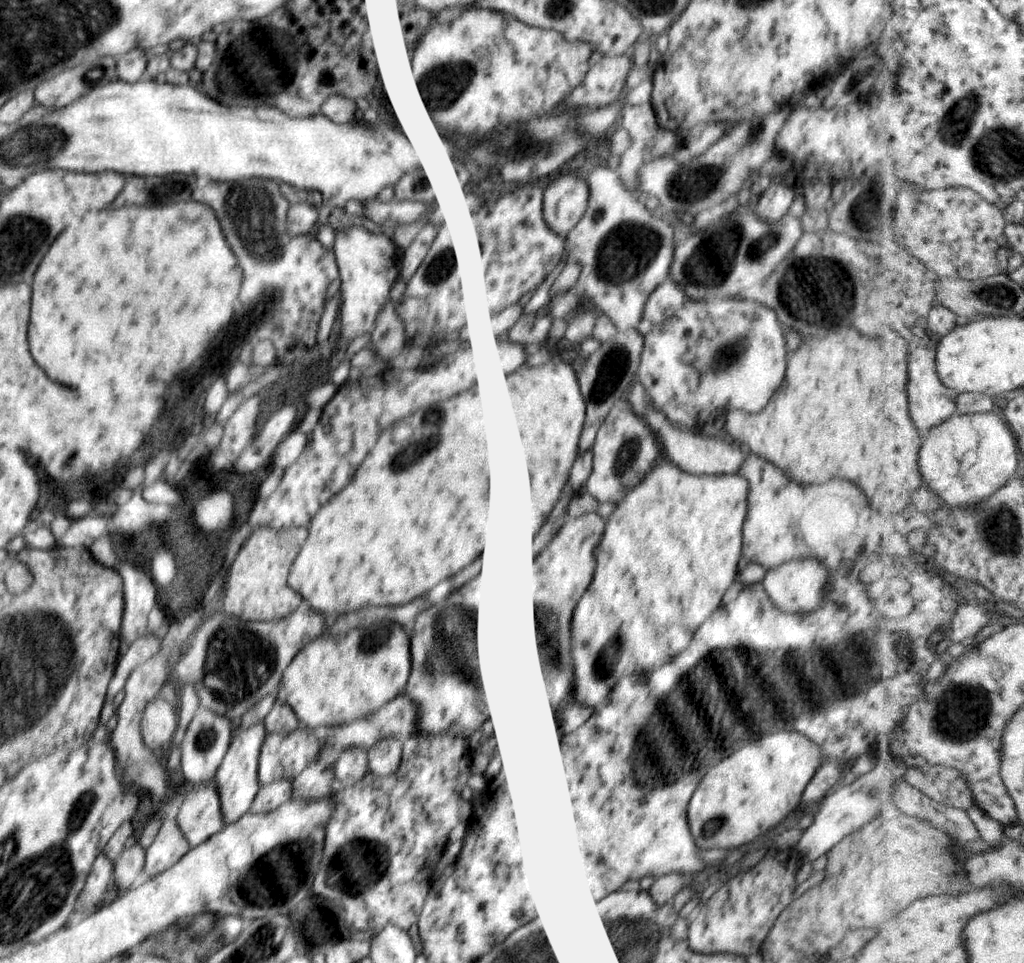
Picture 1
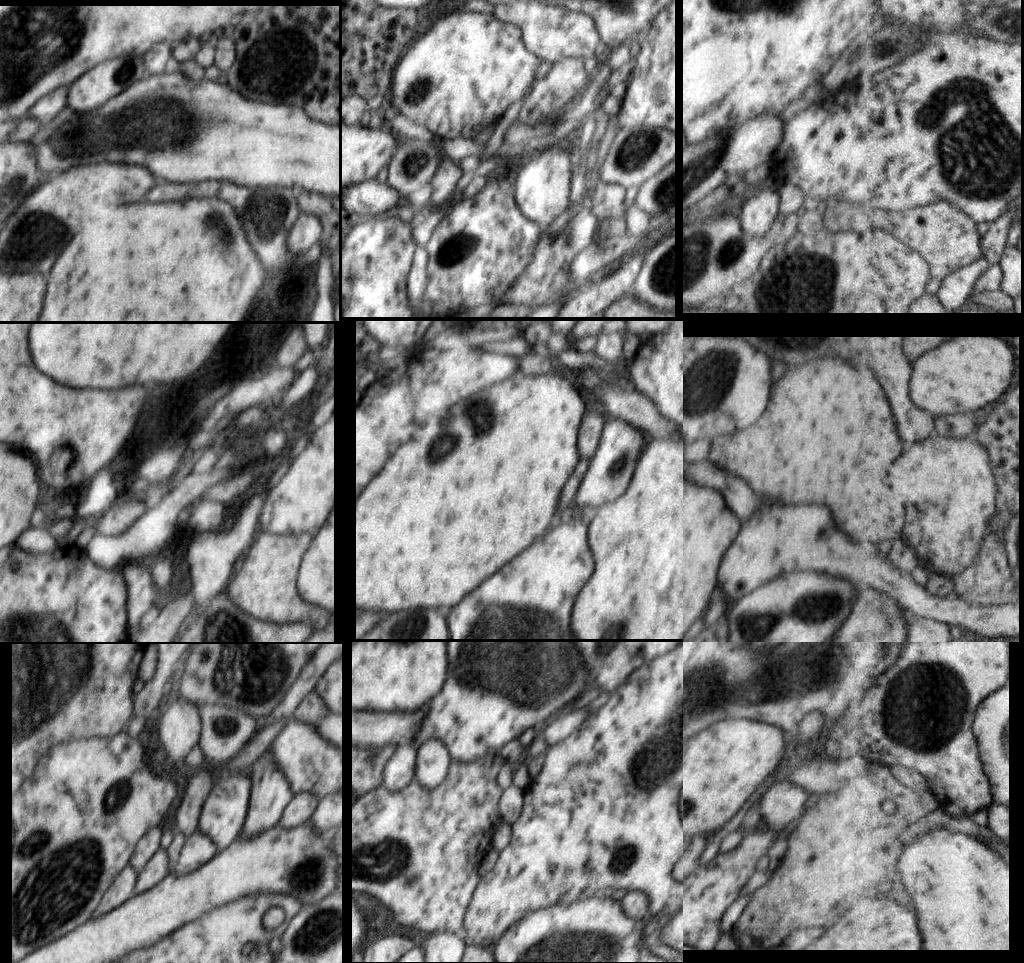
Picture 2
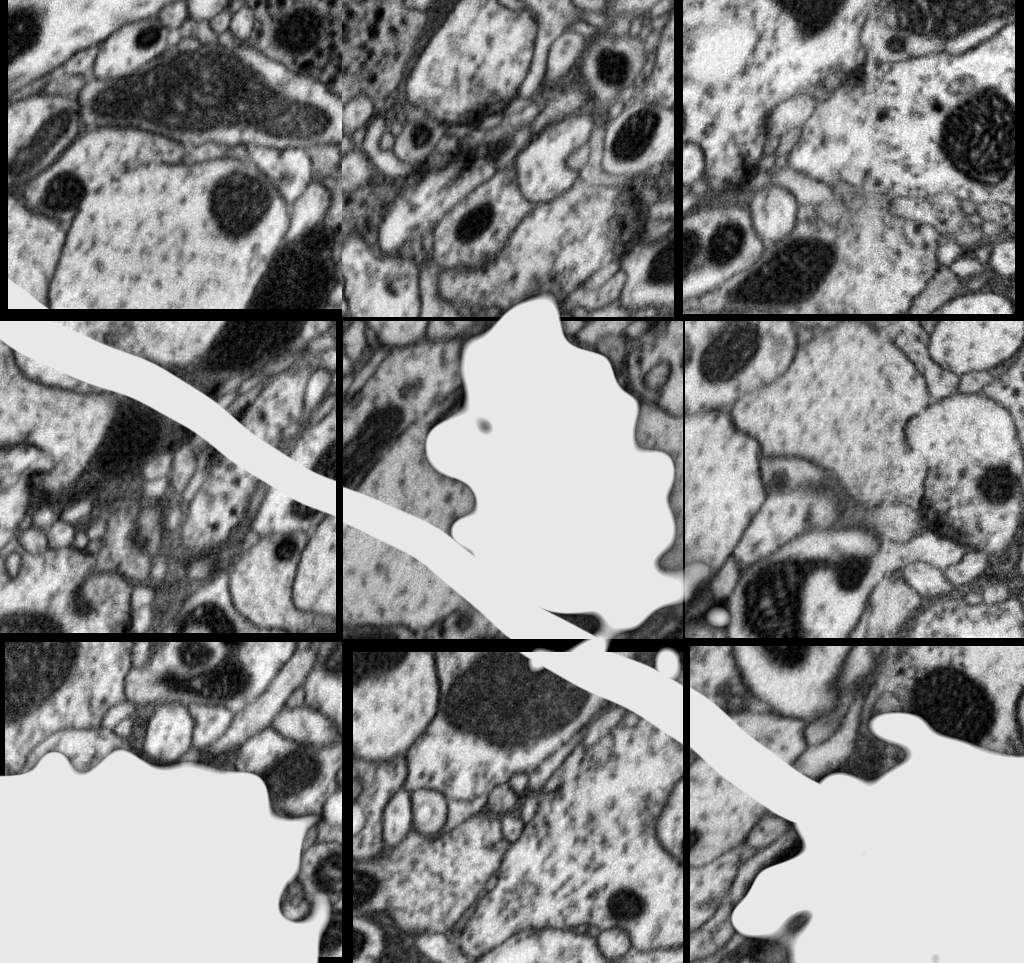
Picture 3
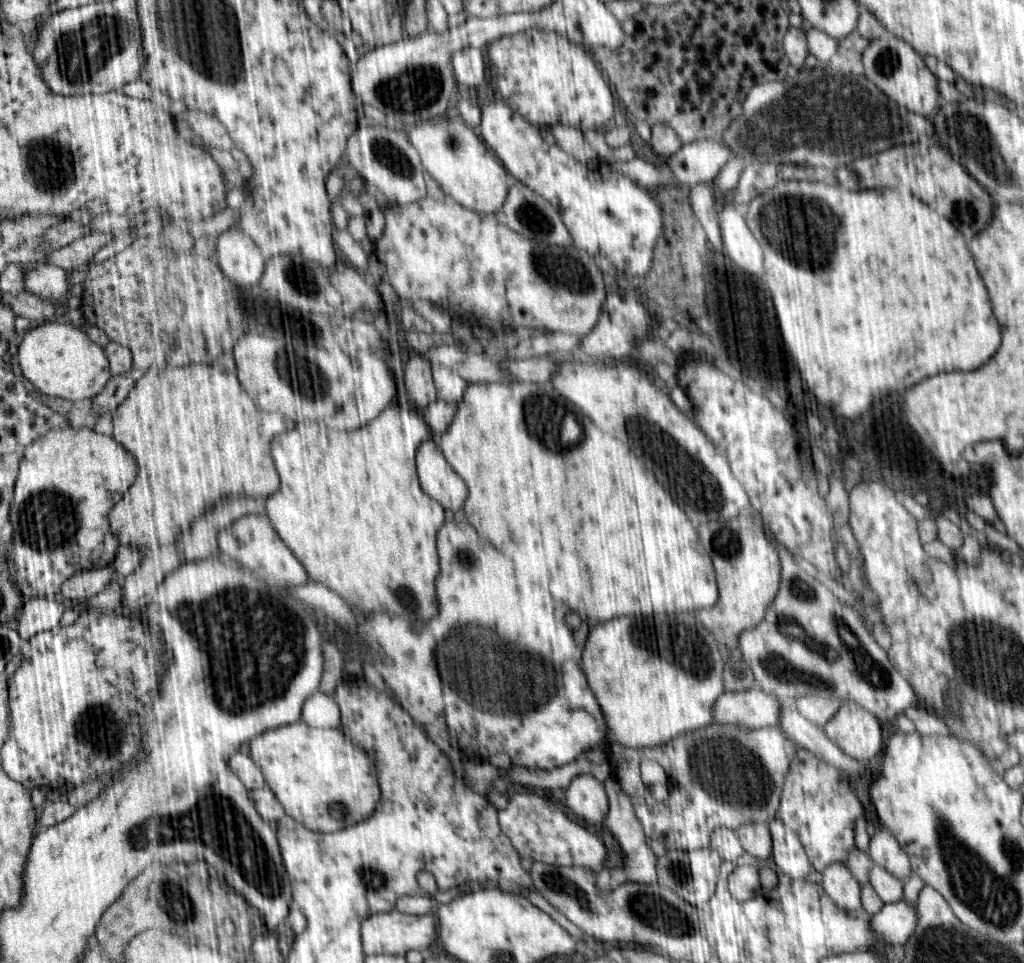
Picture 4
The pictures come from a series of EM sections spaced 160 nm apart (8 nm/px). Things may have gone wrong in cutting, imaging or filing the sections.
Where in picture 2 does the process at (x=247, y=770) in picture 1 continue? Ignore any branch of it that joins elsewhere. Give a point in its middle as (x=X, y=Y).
(x=269, y=793)

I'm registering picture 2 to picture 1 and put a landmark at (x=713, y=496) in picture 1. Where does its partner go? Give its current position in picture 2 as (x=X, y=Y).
(x=691, y=515)

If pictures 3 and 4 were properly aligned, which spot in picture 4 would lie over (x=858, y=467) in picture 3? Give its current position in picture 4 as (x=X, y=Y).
(x=180, y=494)

